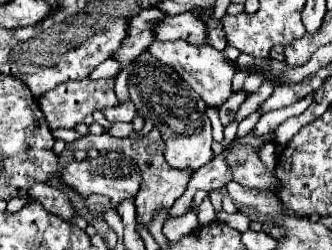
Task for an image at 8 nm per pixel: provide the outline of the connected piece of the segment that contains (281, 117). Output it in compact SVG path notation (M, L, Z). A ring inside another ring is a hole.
M311 93L311 96L309 94L304 99L299 100L291 106L264 114L257 122L251 133L257 136L267 134L274 131L282 122L288 118L302 114L312 103L313 95L314 93Z

